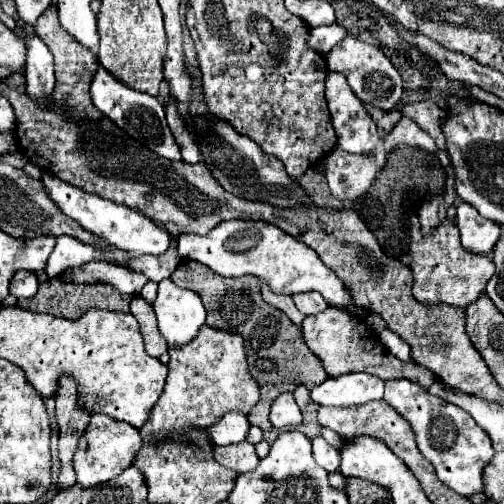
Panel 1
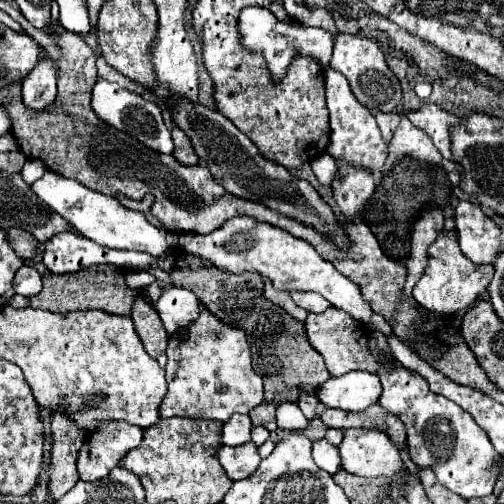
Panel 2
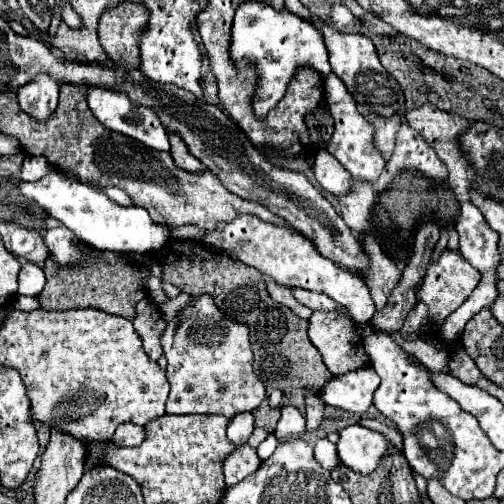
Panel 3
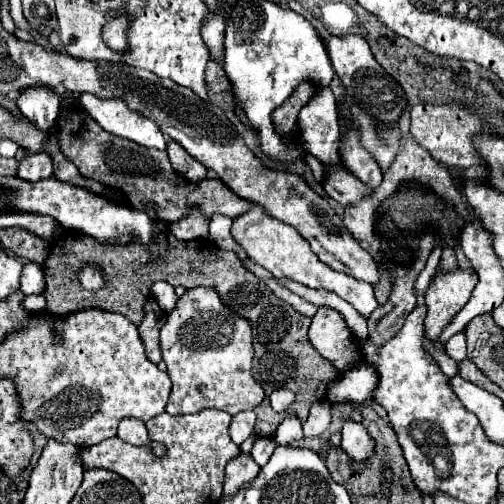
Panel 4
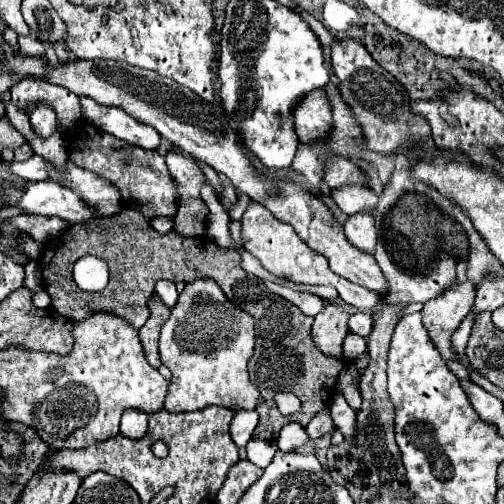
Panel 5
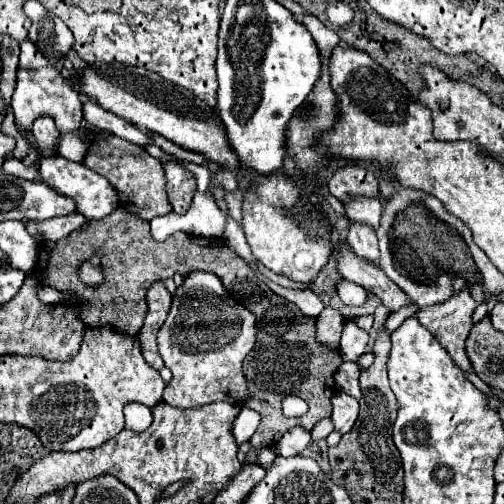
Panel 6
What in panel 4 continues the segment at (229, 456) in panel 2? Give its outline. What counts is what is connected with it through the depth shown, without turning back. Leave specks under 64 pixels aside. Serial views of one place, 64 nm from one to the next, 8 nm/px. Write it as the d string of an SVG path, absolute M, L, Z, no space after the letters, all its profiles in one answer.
M240 452L236 458L232 458L226 466L226 482L224 482L224 498L230 498L234 492L240 490L240 486L260 472L260 466L250 454Z

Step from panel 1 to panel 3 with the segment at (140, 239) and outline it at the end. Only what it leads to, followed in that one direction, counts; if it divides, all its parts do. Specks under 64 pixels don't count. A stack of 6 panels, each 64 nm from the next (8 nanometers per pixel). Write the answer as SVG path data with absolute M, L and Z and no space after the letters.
M48 172L44 178L36 182L22 182L14 180L14 184L20 186L22 194L30 200L36 200L44 210L48 210L50 216L60 220L66 228L70 228L80 240L92 244L98 250L110 250L110 252L142 252L152 254L164 248L164 244L170 238L170 228L164 228L162 224L156 224L144 208L124 208L116 204L114 200L106 198L104 192L86 186L78 180L72 180L64 176L62 172Z

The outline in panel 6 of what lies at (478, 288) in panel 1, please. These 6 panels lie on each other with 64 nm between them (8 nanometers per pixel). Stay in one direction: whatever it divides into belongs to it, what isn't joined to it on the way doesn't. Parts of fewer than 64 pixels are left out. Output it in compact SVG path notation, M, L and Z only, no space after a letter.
M468 288L454 294L442 304L434 304L418 310L418 320L430 330L430 334L440 342L440 346L452 356L452 360L462 370L472 370L472 364L466 356L466 336L472 328L472 312L476 302Z

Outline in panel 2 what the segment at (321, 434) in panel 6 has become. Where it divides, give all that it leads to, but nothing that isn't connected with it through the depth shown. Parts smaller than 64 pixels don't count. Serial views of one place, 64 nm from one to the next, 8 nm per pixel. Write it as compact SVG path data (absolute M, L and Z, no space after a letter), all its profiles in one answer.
M302 392L302 394L298 396L298 406L300 406L300 410L304 412L304 416L310 420L310 418L314 418L314 414L316 414L316 410L318 410L320 400L316 400L314 394Z

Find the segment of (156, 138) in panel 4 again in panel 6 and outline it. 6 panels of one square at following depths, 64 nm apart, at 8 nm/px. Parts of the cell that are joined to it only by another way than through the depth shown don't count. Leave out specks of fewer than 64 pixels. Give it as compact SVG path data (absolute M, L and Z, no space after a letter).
M94 100L84 102L84 120L86 120L88 124L92 124L94 128L98 128L98 130L108 130L108 132L112 132L114 136L120 136L120 138L124 138L124 140L128 140L128 142L132 142L132 144L142 146L142 148L154 144L148 132L140 130L140 128L134 126L130 120L124 120L124 118L116 116L114 112L104 110L104 108L98 106Z

